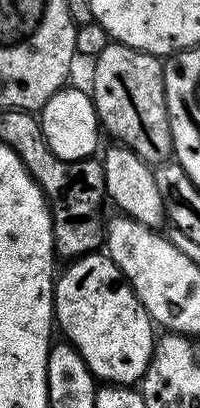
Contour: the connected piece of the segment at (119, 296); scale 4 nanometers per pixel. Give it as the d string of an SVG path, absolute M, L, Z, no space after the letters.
M84 253L68 263L53 283L53 319L58 330L60 327L67 334L66 342L79 351L96 380L107 385L130 382L127 370L145 369L155 352L157 335L151 332L153 324L147 311L106 254Z

